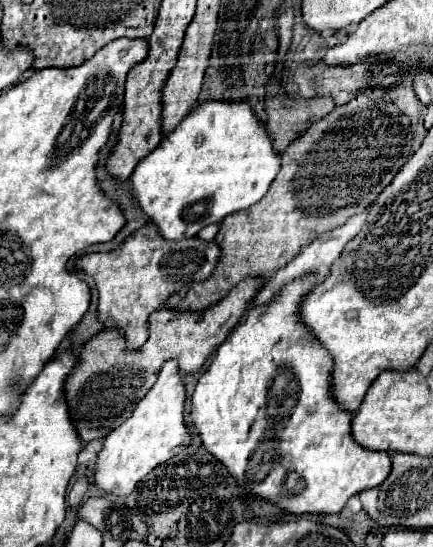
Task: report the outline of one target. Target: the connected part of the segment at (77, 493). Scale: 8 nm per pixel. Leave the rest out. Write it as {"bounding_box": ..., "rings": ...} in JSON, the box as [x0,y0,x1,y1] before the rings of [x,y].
{"bounding_box":[68,476,90,506],"rings":[[[80,476],[80,478],[76,480],[76,484],[72,486],[72,490],[70,490],[70,494],[68,494],[70,506],[80,506],[80,504],[82,504],[82,498],[84,498],[84,494],[86,494],[86,490],[88,490],[88,484],[90,484],[88,476]]]}

